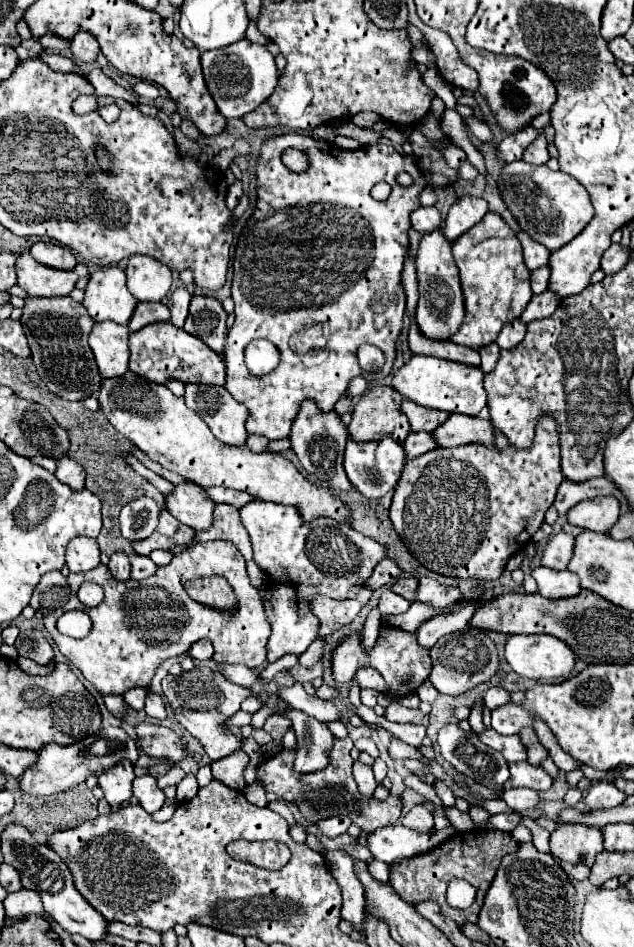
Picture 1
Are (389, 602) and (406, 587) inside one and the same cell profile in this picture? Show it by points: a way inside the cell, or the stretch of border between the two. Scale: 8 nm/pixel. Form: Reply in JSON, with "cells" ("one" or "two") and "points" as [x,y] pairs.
{"cells":"two","points":[[392,589],[396,594],[403,596],[404,598],[406,598],[406,600],[409,600],[411,603]]}

